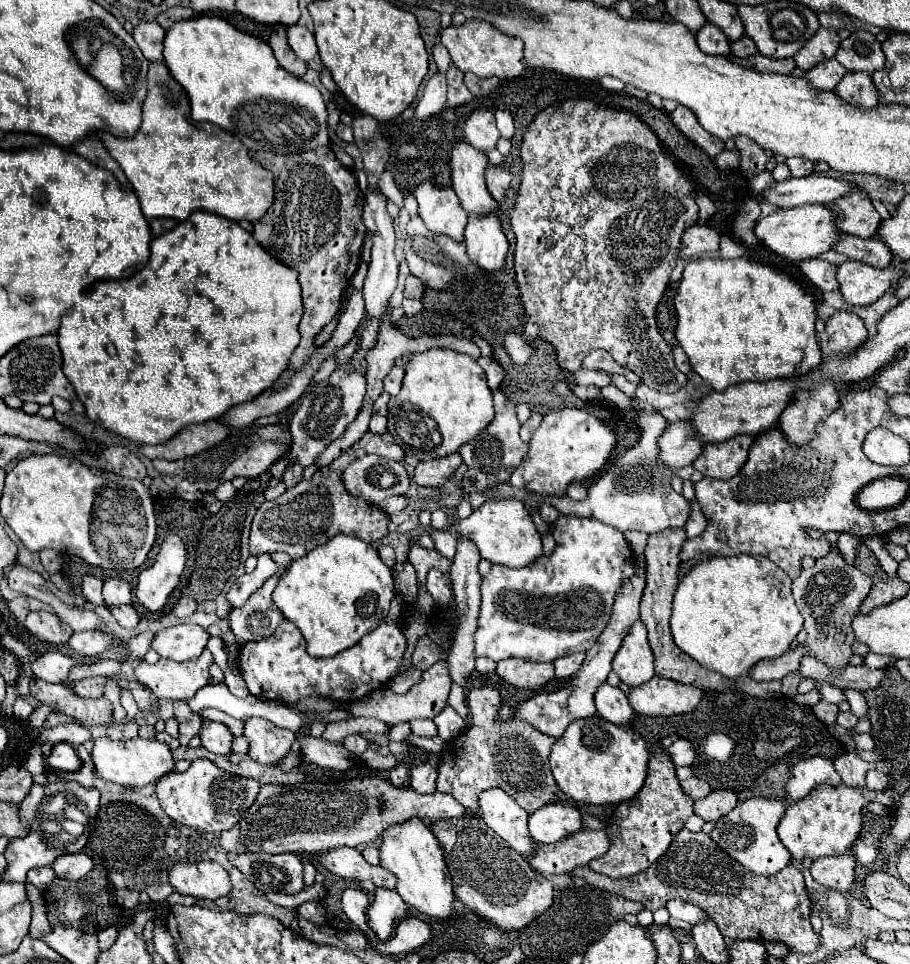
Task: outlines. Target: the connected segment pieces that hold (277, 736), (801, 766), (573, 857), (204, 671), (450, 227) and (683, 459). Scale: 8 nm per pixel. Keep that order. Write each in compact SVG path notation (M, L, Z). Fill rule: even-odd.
M244 718L242 722L244 722L242 734L250 744L248 758L262 766L276 768L290 752L296 734L292 730L276 728L272 722L262 718Z
M812 756L812 758L798 762L792 768L792 778L786 784L788 798L800 800L818 784L830 784L830 786L840 784L840 776L836 774L834 762L830 758Z
M580 830L580 834L572 834L564 842L536 844L536 854L526 860L542 874L564 874L586 866L592 858L600 858L608 846L610 842L604 830Z
M204 648L200 658L182 664L166 658L160 658L156 664L140 662L134 674L160 700L188 700L208 684L212 664L214 656L208 648Z
M424 182L414 190L414 196L418 200L418 214L430 232L450 236L456 242L464 240L468 214L452 188L438 188L432 182Z
M678 420L674 424L668 424L664 434L658 440L660 446L660 458L670 470L678 470L682 466L692 464L700 450L704 448L704 442L694 442L692 434L688 434L688 422Z

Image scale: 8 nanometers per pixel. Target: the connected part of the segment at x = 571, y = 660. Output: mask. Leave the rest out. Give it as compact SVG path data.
M578 652L578 654L568 654L568 656L558 658L558 660L554 662L554 666L556 666L556 676L558 676L558 678L568 678L568 676L572 676L572 674L582 666L584 656L586 656L584 652Z

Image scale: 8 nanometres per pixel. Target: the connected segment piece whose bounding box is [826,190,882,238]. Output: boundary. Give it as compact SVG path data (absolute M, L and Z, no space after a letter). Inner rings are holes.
M856 190L848 198L840 198L826 206L830 206L840 214L838 224L842 232L848 232L860 238L872 238L882 222L880 214L874 210L864 190Z

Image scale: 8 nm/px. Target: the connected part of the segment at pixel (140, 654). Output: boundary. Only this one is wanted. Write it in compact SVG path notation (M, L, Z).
M142 632L138 636L132 638L132 644L128 644L128 650L132 650L132 662L138 662L144 658L144 654L148 652L148 640L154 636L154 632Z

